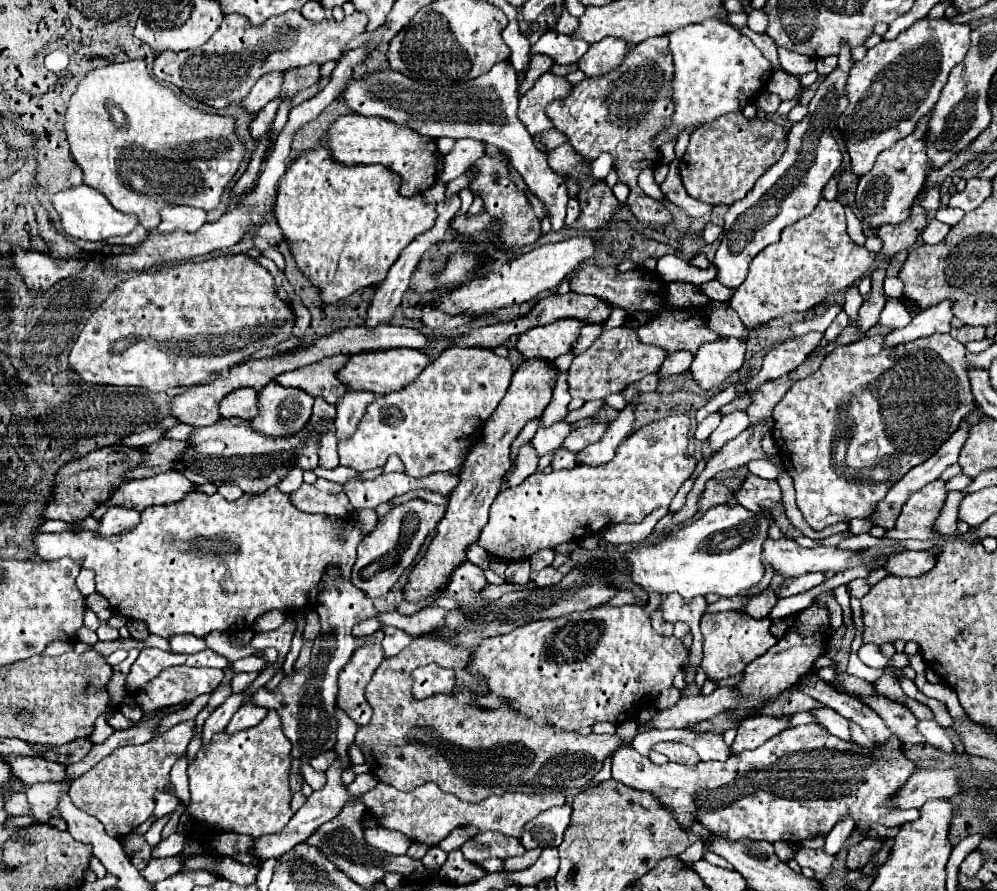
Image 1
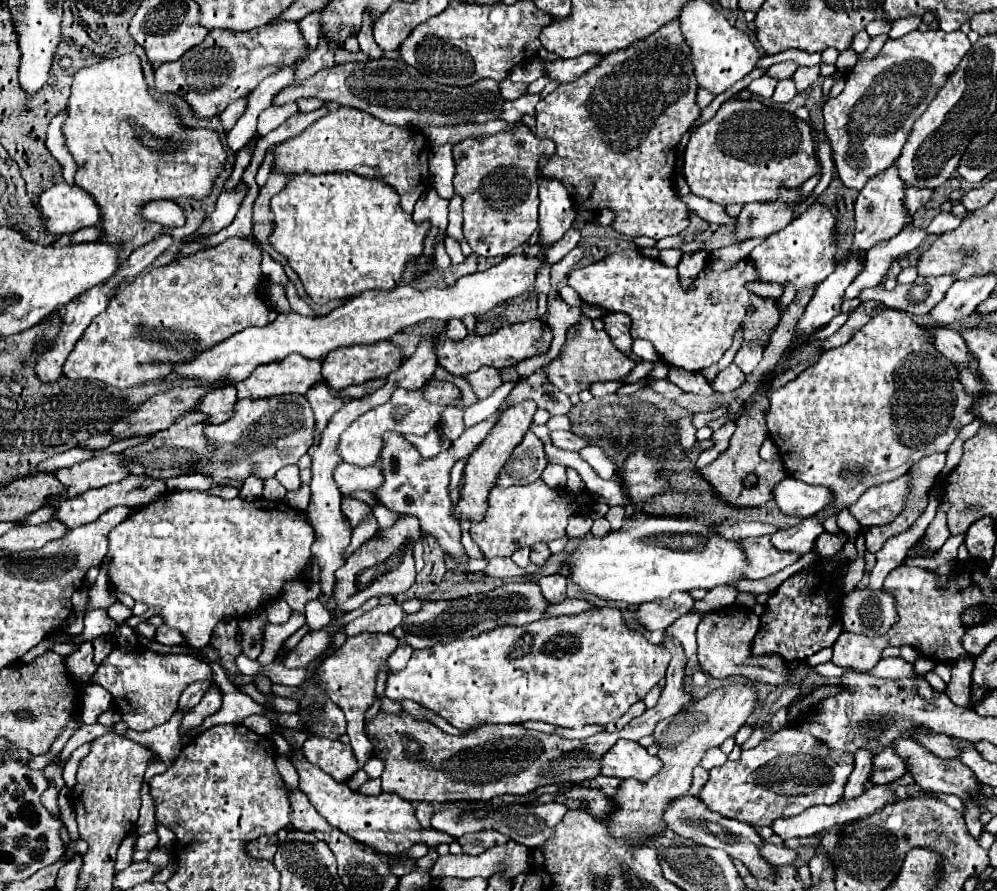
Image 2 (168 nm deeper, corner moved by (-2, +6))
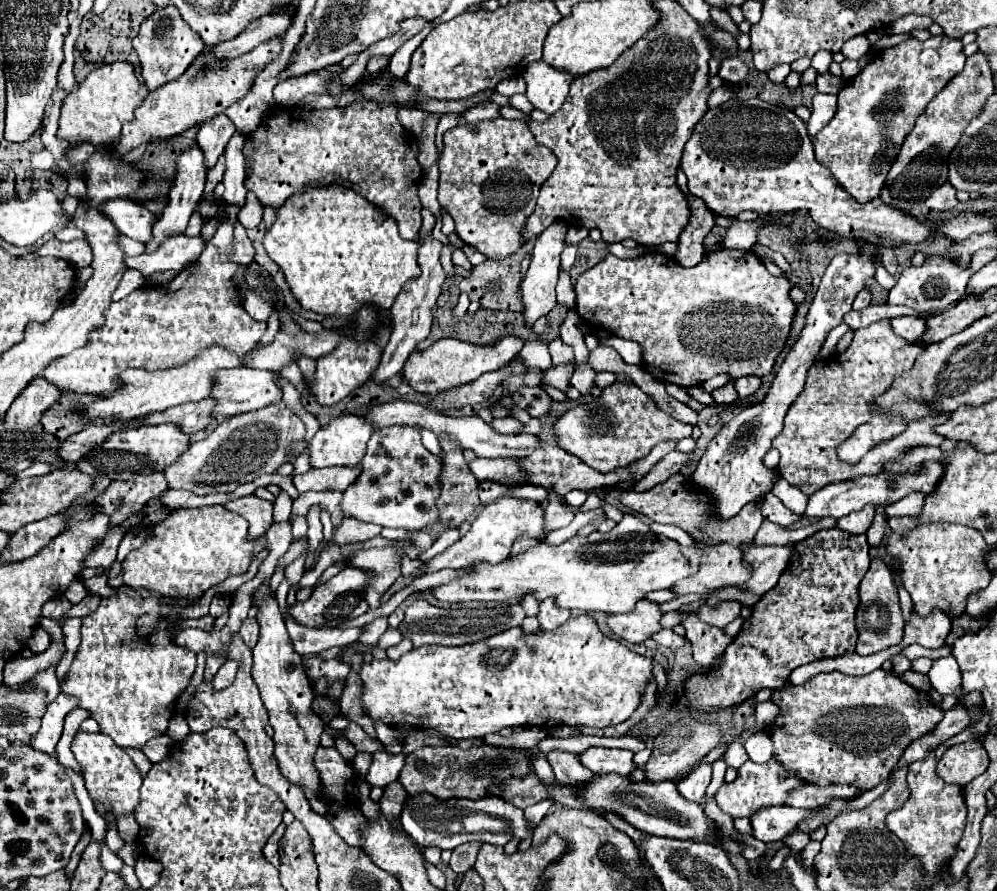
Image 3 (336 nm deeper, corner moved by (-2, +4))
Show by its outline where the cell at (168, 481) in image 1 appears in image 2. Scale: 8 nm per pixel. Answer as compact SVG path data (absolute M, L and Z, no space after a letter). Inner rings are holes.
M125 477L123 481L119 483L111 483L111 485L105 485L101 489L93 489L81 497L73 497L69 501L61 501L57 503L55 507L55 513L53 513L53 521L59 521L63 523L67 529L75 529L75 527L81 527L81 525L87 525L87 523L93 523L101 513L105 513L107 509L115 507L115 505L127 505L127 507L139 507L139 505L147 505L147 503L153 503L157 501L165 491L165 481L161 479L153 479L149 483L149 487L141 489L141 481L147 481L149 477Z

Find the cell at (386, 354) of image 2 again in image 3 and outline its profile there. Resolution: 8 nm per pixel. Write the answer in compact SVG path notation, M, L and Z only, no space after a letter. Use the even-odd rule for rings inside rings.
M345 339L339 343L339 347L335 351L325 355L323 359L317 359L317 369L315 369L315 377L309 385L309 393L315 395L319 403L333 405L333 403L341 401L343 397L347 397L349 393L353 393L355 389L359 389L365 381L369 381L369 377L377 369L379 361L381 361L381 347L377 343L373 343L373 341L353 343L353 341Z

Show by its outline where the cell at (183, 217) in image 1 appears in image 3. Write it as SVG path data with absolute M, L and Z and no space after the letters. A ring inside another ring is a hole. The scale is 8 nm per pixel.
M109 199L101 205L101 211L123 235L141 243L151 240L153 223L159 219L145 207L143 201L135 199Z

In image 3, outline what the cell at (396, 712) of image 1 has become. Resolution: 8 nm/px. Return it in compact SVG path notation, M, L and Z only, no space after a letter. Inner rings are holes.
M481 745L471 749L459 747L419 747L417 751L405 757L405 767L401 769L399 783L405 787L407 795L429 793L437 799L465 797L465 799L483 799L485 787L501 787L505 779L513 779L513 775L527 775L533 771L533 753L527 749L499 747L499 745Z

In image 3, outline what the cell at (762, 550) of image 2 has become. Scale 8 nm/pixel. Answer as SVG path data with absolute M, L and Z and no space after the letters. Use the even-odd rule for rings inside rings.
M729 543L705 545L705 547L681 547L687 559L699 565L699 571L673 587L673 591L705 593L723 585L743 585L751 579L753 571L745 563L741 547L729 547Z

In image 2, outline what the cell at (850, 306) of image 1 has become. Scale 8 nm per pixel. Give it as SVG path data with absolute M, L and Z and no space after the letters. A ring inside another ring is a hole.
M951 275L941 277L917 277L915 283L899 285L893 290L886 290L885 287L873 287L865 289L859 299L867 301L879 301L887 308L913 313L913 315L925 315L929 313L947 293L947 289L955 283Z

